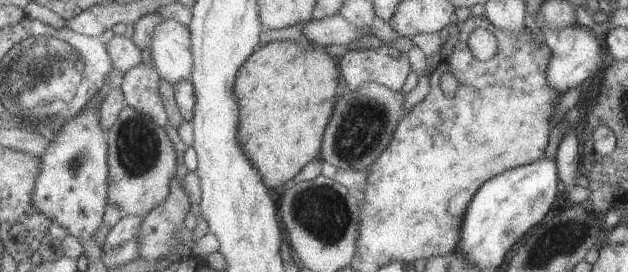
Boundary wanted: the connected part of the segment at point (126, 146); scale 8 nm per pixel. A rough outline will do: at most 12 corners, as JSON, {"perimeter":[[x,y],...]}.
{"perimeter":[[127,106],[108,129],[110,203],[143,216],[171,193],[167,129]]}

